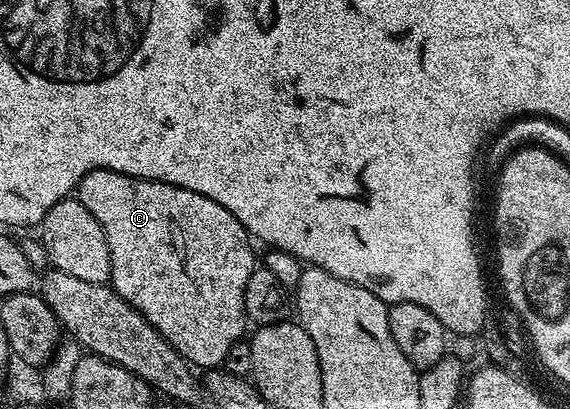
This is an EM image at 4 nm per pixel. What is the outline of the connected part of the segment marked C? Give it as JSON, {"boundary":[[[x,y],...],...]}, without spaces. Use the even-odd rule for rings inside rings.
{"boundary":[[[97,168],[84,174],[84,178],[77,186],[76,198],[82,203],[84,210],[88,210],[88,214],[92,214],[92,218],[96,218],[96,222],[100,222],[100,226],[104,230],[112,262],[109,283],[114,291],[120,294],[120,298],[124,298],[135,310],[144,314],[144,318],[148,318],[148,322],[152,322],[152,326],[156,326],[156,330],[160,330],[164,339],[195,369],[214,370],[225,365],[230,348],[243,339],[242,331],[248,328],[244,310],[244,286],[248,286],[248,278],[254,273],[256,261],[254,261],[253,248],[255,245],[252,243],[252,237],[246,231],[246,227],[232,214],[228,214],[228,210],[224,210],[224,206],[220,206],[220,202],[212,202],[212,198],[204,198],[204,194],[196,194],[192,190],[184,190],[180,186],[165,184],[162,180],[141,180],[135,176],[120,174],[107,168]]]}

